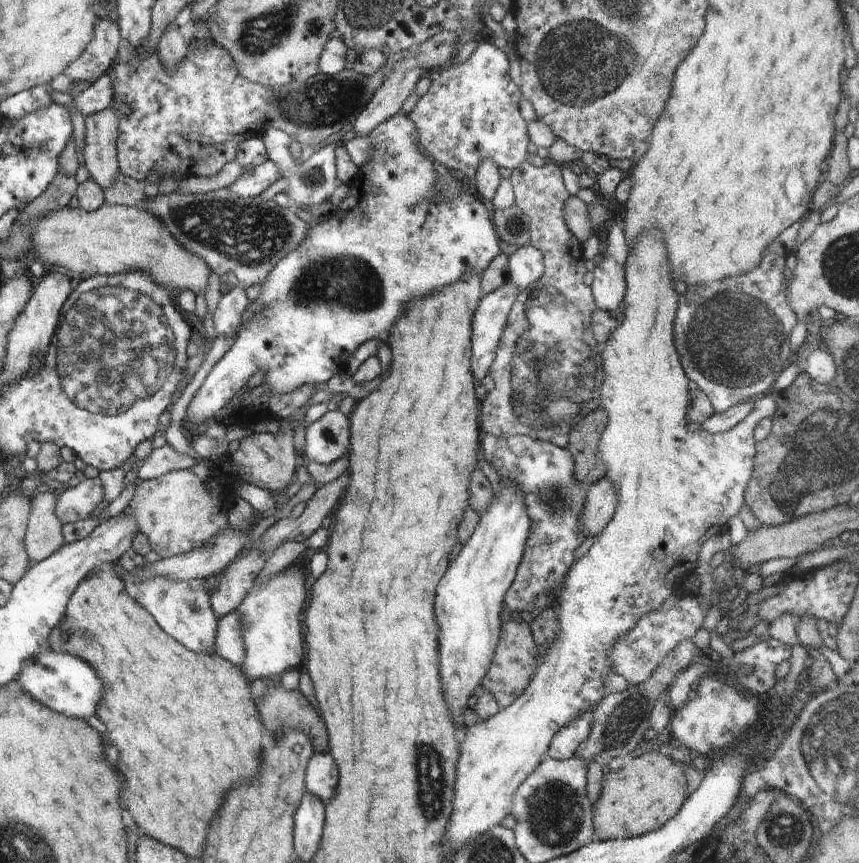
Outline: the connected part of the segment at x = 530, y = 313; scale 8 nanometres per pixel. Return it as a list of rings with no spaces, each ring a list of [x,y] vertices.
[[[549,159],[542,167],[534,166],[526,160],[509,177],[515,194],[515,204],[529,218],[529,244],[543,253],[546,270],[544,269],[542,276],[534,284],[519,291],[508,313],[496,358],[488,370],[494,380],[494,389],[487,392],[486,399],[481,402],[481,428],[485,433],[500,438],[528,435],[534,440],[552,443],[556,436],[567,436],[575,423],[601,404],[601,386],[606,376],[602,352],[606,343],[597,343],[598,350],[592,350],[592,346],[584,342],[584,332],[591,333],[591,318],[598,308],[593,292],[582,282],[582,276],[587,272],[584,268],[587,260],[582,258],[581,242],[564,222],[564,204],[570,194],[564,187],[561,169],[561,165]]]

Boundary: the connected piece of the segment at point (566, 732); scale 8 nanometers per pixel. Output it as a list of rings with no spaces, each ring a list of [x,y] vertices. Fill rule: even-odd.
[[[585,712],[578,716],[568,726],[557,729],[548,746],[546,757],[559,761],[568,760],[575,756],[576,749],[590,734],[593,712]]]

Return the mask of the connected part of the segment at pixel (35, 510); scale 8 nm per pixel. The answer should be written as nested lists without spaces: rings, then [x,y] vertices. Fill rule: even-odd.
[[[57,490],[39,493],[32,498],[32,510],[26,531],[26,552],[29,560],[40,562],[54,554],[64,543],[62,522],[54,512]]]

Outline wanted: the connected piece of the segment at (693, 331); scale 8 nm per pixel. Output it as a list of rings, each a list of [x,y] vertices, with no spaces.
[[[774,238],[764,251],[762,262],[754,272],[746,276],[726,278],[722,282],[690,288],[678,296],[677,315],[674,319],[673,337],[675,348],[688,380],[694,380],[710,399],[715,414],[724,414],[735,404],[750,402],[773,390],[773,385],[793,358],[790,351],[790,333],[799,321],[786,300],[785,246]]]

